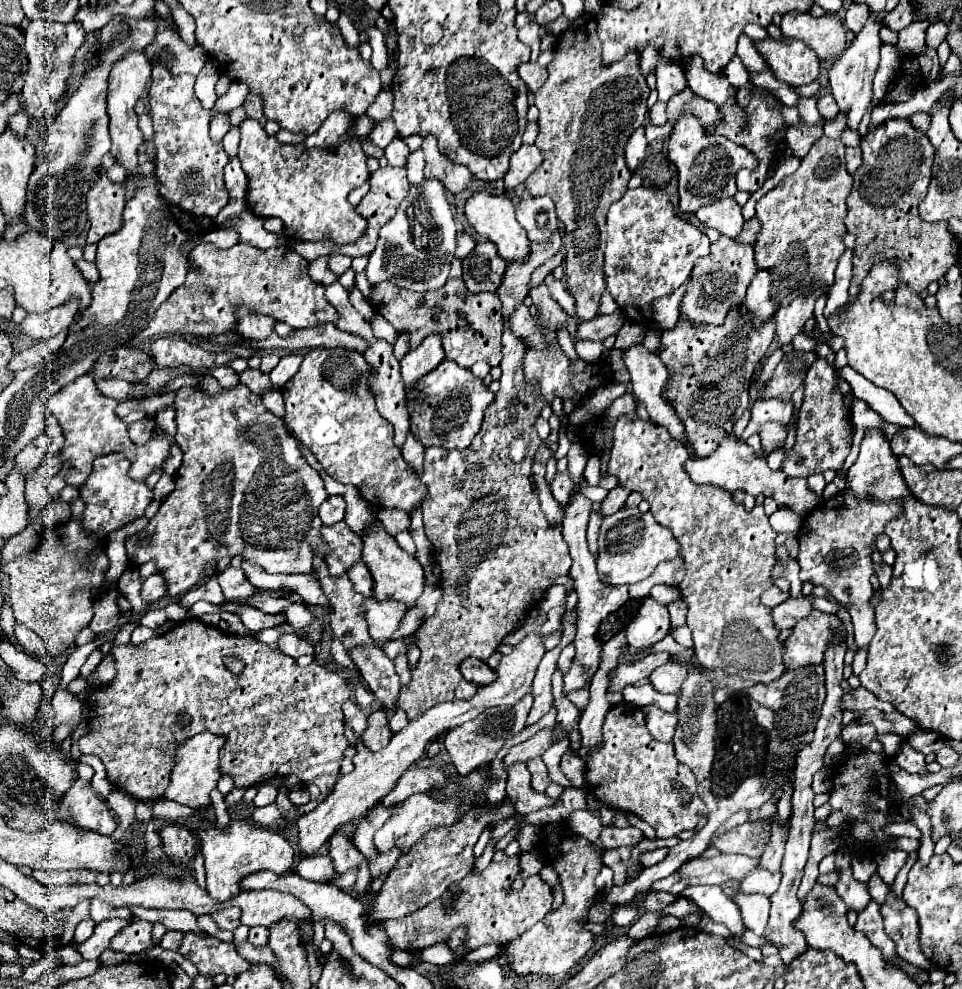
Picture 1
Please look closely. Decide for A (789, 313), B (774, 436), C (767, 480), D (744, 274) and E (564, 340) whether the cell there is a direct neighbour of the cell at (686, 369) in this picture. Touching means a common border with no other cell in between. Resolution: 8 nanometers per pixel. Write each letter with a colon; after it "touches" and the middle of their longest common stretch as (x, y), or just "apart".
A: touches (774, 324)
B: apart
C: touches (714, 450)
D: touches (711, 323)
E: apart

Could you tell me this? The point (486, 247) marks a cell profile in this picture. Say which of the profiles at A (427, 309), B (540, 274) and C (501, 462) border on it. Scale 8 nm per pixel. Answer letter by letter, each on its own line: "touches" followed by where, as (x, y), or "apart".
A: touches (475, 292)
B: apart
C: touches (501, 277)

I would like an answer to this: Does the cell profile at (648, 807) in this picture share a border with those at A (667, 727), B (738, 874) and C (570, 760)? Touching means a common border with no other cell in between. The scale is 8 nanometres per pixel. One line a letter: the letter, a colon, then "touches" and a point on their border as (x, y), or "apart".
A: touches (649, 729)
B: apart
C: touches (584, 773)

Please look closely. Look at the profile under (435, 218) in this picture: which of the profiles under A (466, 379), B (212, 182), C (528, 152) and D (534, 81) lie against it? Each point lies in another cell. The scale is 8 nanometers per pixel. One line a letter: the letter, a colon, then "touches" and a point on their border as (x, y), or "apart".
A: apart
B: apart
C: apart
D: apart

